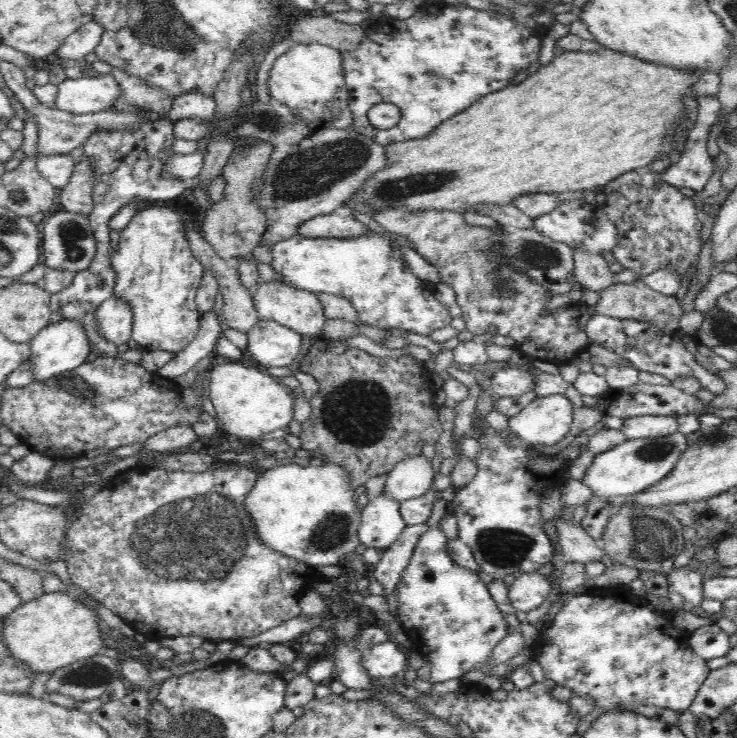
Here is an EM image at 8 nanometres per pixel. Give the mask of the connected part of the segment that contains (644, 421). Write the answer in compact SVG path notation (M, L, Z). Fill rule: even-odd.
M642 415L623 420L621 430L627 440L650 437L665 437L678 431L677 417L662 415Z

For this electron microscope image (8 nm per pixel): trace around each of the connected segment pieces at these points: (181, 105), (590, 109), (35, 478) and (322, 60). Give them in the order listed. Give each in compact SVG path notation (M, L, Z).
M199 90L178 95L173 99L173 107L165 114L171 121L180 118L193 118L196 122L210 120L214 116L216 101L213 96L204 96Z
M602 48L600 52L574 52L568 51L562 55L554 56L551 62L545 66L541 66L533 75L528 75L527 79L523 80L521 83L517 85L508 85L506 88L502 90L487 94L480 98L479 101L476 101L472 106L469 106L466 110L459 112L456 116L452 118L448 118L447 121L444 121L442 124L435 126L434 129L431 130L431 133L428 133L426 136L422 138L414 138L411 141L404 141L404 142L395 142L395 143L388 143L387 145L383 145L383 149L385 150L385 158L387 158L388 162L386 162L386 166L382 167L382 170L378 170L378 172L374 172L374 176L370 178L370 180L366 180L362 188L346 202L346 206L352 211L352 213L364 213L369 217L374 217L375 213L380 213L385 209L406 209L406 211L410 211L410 213L418 213L419 211L453 211L459 214L464 214L466 212L474 211L477 207L481 205L497 205L497 206L507 206L514 203L516 198L520 196L525 196L528 194L535 194L535 193L551 193L560 195L564 192L577 192L577 191L585 191L585 190L594 190L597 186L606 186L608 182L612 182L614 178L619 178L628 172L634 171L639 169L640 167L646 167L650 165L654 159L660 155L667 155L669 152L672 151L672 134L673 131L676 130L676 126L681 128L681 124L684 121L684 116L686 116L688 112L687 109L683 107L682 101L680 100L684 94L688 96L692 95L695 98L698 98L698 95L693 94L691 91L691 86L700 80L700 77L704 74L701 70L672 70L672 68L668 68L668 66L656 66L656 64L650 64L650 62L642 62L642 60L638 60L638 58L628 58L627 54L622 54L621 52L616 52L615 50L610 50L609 48Z
M32 451L24 458L16 460L10 469L21 484L36 485L47 478L54 464L55 460L48 458L48 455Z
M318 43L292 44L287 52L274 61L267 85L271 98L297 110L297 114L310 123L314 132L330 126L340 130L354 129L342 53L339 50Z

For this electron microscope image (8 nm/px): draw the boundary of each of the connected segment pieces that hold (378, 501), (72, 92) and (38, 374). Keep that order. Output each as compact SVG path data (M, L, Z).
M383 493L368 501L361 510L358 527L361 544L370 548L386 548L402 534L407 524L400 514L400 503Z
M112 74L97 77L83 75L57 84L55 108L72 114L96 114L107 110L122 94L120 84Z
M62 319L44 327L29 343L31 350L29 361L35 382L48 382L56 375L78 368L86 362L86 357L92 351L81 322L72 319Z

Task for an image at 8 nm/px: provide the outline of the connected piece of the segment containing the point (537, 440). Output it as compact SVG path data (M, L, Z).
M550 394L537 397L517 415L509 418L509 430L530 446L554 446L566 438L573 423L574 405L565 394Z

